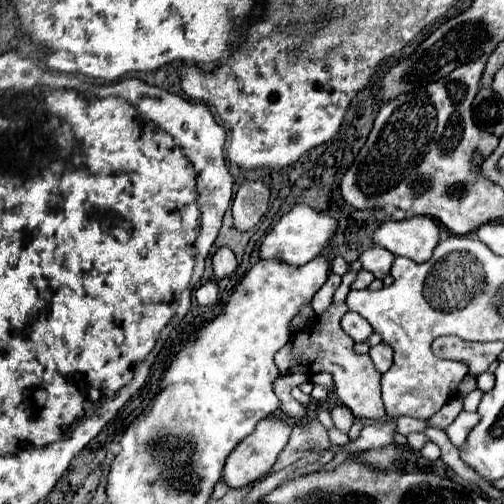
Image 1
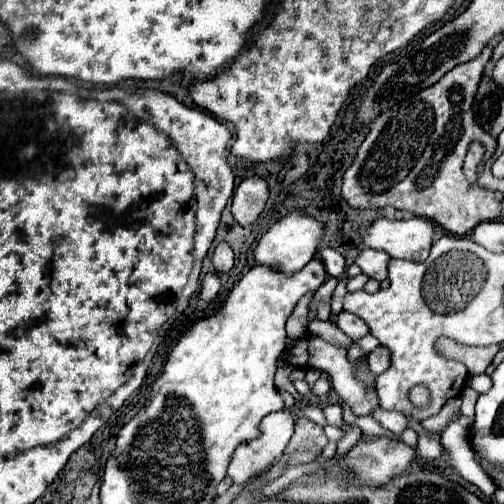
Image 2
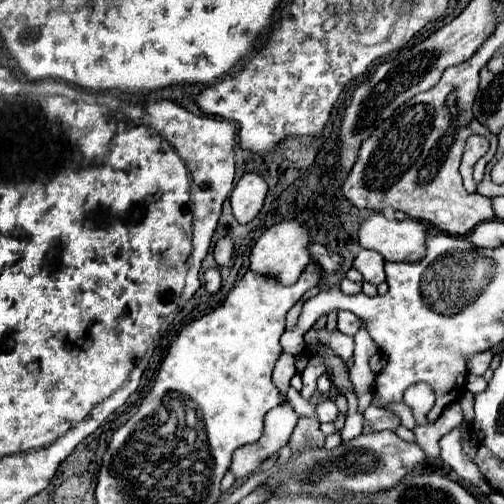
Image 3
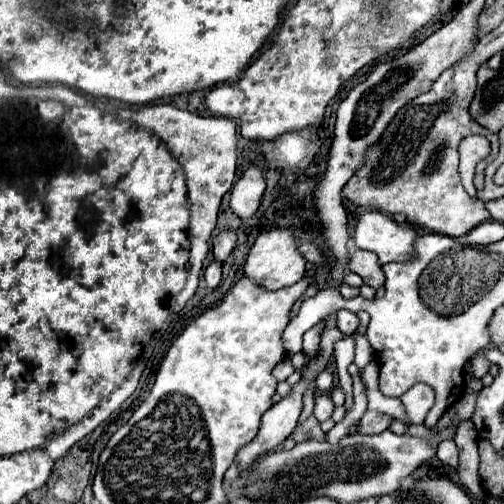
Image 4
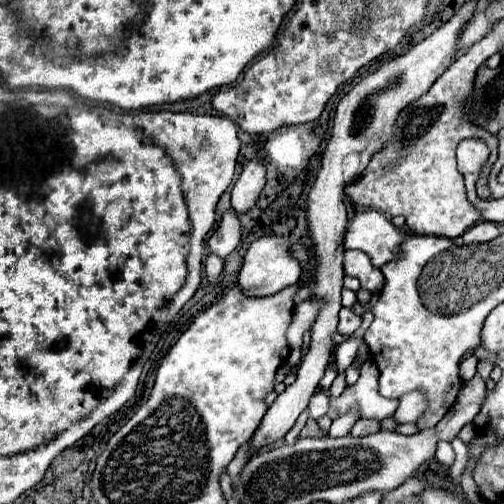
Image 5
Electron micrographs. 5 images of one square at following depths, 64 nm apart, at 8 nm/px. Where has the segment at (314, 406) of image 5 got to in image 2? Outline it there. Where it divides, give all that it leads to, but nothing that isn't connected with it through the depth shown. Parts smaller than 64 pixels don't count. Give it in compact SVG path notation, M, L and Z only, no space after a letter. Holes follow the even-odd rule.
M328 404L322 408L324 416L326 416L326 422L332 424L332 426L342 426L344 420L342 420L342 408L338 404Z

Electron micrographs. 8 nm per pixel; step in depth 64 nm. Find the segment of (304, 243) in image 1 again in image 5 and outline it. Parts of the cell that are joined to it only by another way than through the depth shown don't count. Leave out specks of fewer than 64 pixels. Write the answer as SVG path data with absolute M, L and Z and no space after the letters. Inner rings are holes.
M262 236L258 240L254 240L244 256L242 262L242 270L238 276L238 288L252 298L258 296L272 296L274 292L280 292L286 286L292 286L298 282L302 270L298 260L294 260L290 256L290 242L280 238L280 236Z

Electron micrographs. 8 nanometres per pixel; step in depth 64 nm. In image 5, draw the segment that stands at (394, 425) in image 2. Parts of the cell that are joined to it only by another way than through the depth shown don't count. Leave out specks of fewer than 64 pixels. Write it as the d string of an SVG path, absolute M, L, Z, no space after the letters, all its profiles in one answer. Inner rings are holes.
M362 418L362 420L358 420L352 426L350 436L370 436L372 432L378 432L378 420L366 420L366 418ZM372 426L374 426L374 430L372 430Z

